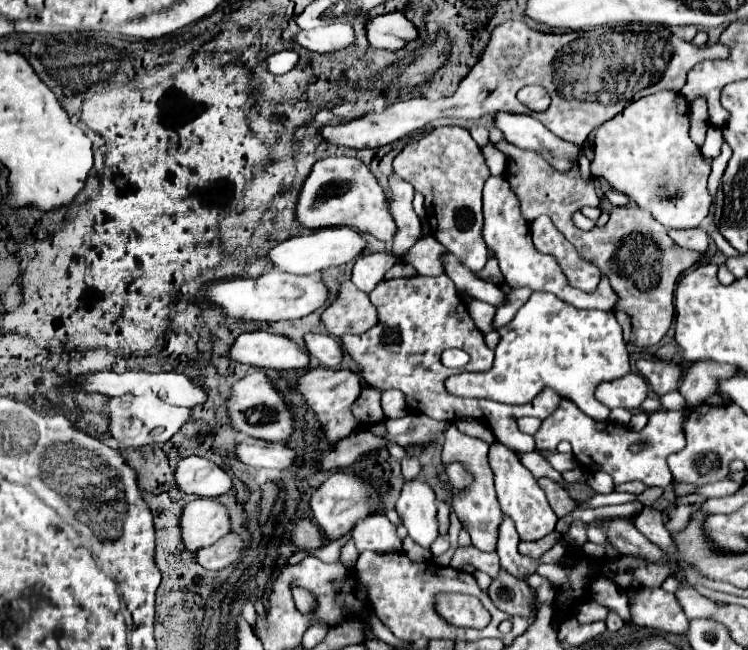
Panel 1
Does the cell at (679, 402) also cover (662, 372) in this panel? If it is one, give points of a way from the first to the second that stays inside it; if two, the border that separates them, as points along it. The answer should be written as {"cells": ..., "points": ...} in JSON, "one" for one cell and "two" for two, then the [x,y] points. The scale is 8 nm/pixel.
{"cells":"two","points":[[659,397],[666,395],[667,393],[679,390]]}

